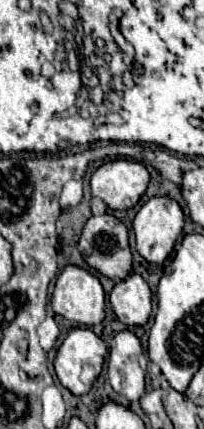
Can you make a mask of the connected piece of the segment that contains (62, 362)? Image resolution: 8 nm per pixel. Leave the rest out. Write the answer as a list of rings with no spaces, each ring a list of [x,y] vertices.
[[[73,329],[55,357],[55,373],[65,389],[81,397],[89,393],[103,369],[105,343],[91,329]]]

